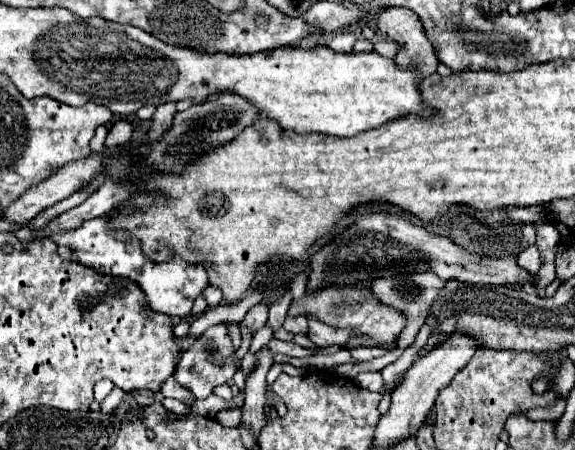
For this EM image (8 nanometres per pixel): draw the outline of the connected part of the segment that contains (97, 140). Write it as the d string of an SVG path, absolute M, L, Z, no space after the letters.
M100 126L100 130L98 130L98 134L92 138L92 142L90 142L90 148L92 148L92 152L96 154L96 152L106 152L106 148L104 148L104 140L106 140L106 126Z

